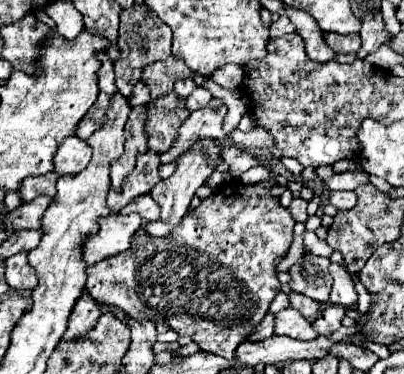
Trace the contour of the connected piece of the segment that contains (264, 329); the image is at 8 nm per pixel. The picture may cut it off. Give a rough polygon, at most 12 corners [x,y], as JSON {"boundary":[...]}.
{"boundary":[[274,315],[266,319],[258,325],[256,333],[250,335],[252,341],[274,335]]}

